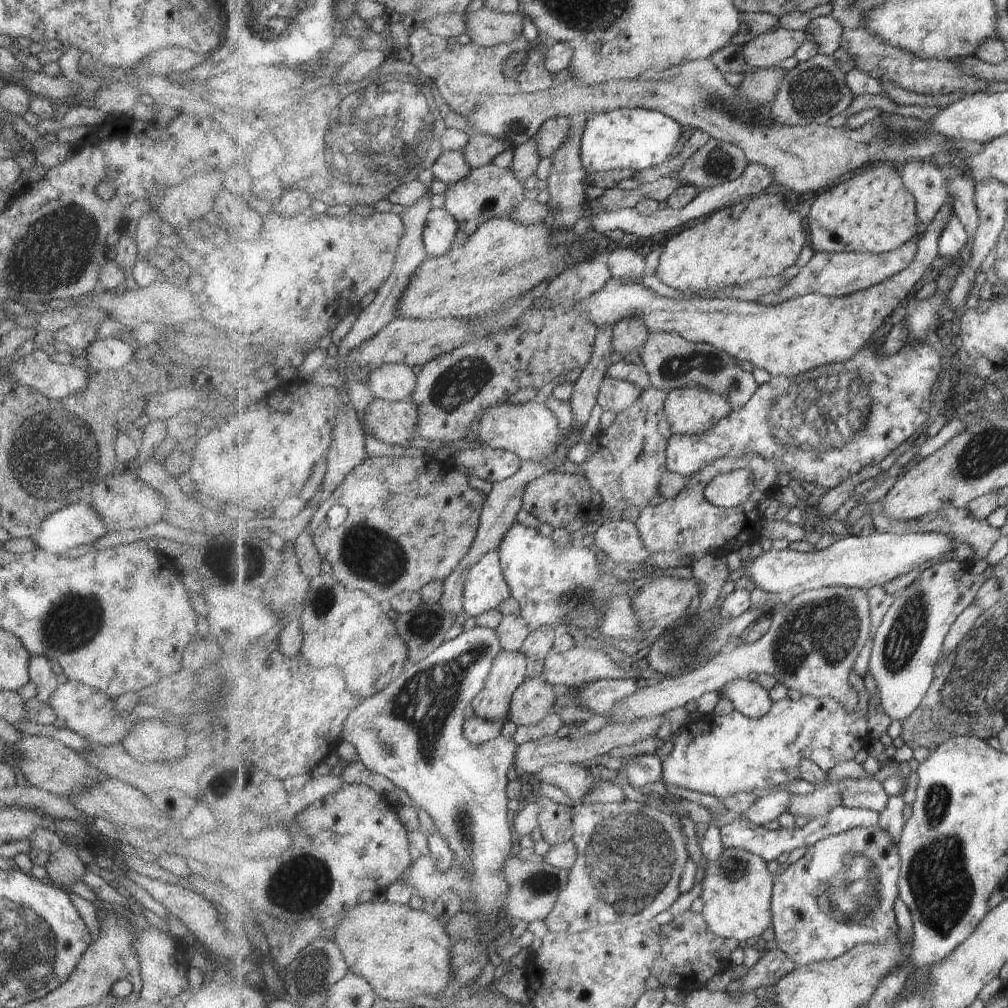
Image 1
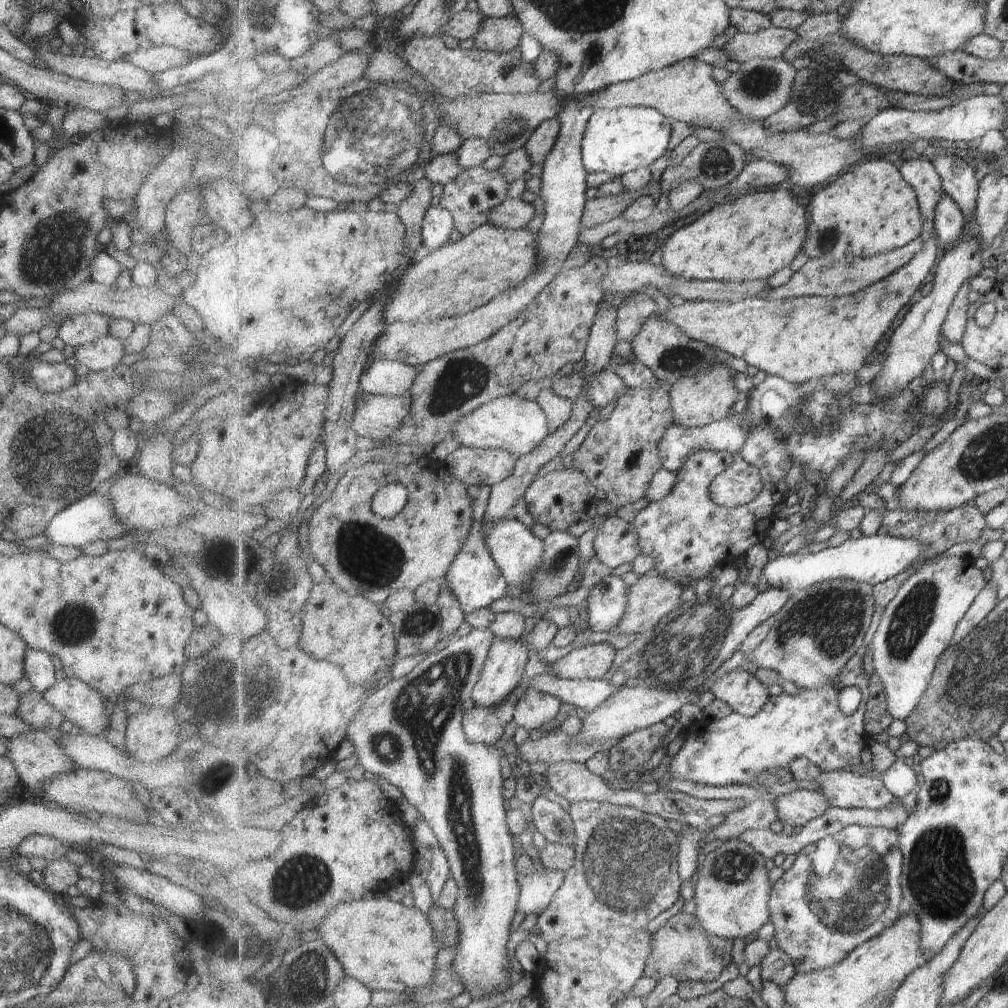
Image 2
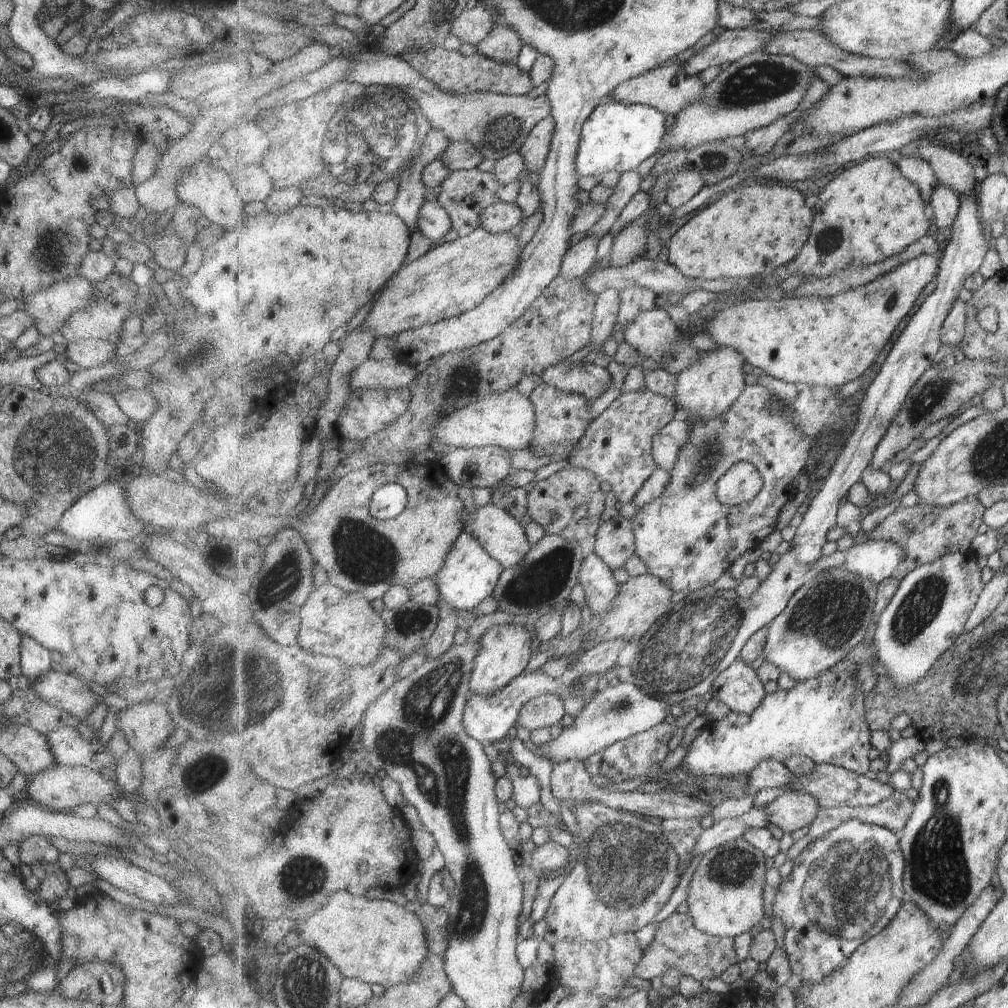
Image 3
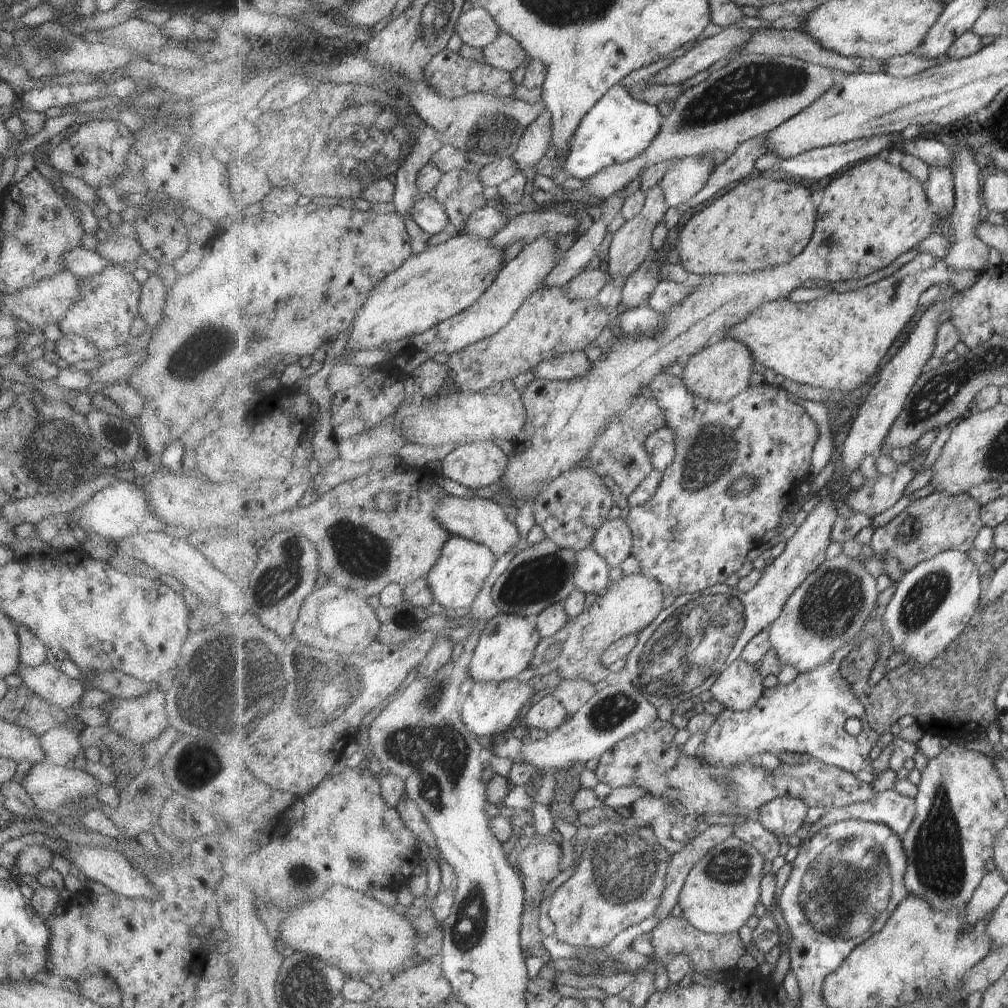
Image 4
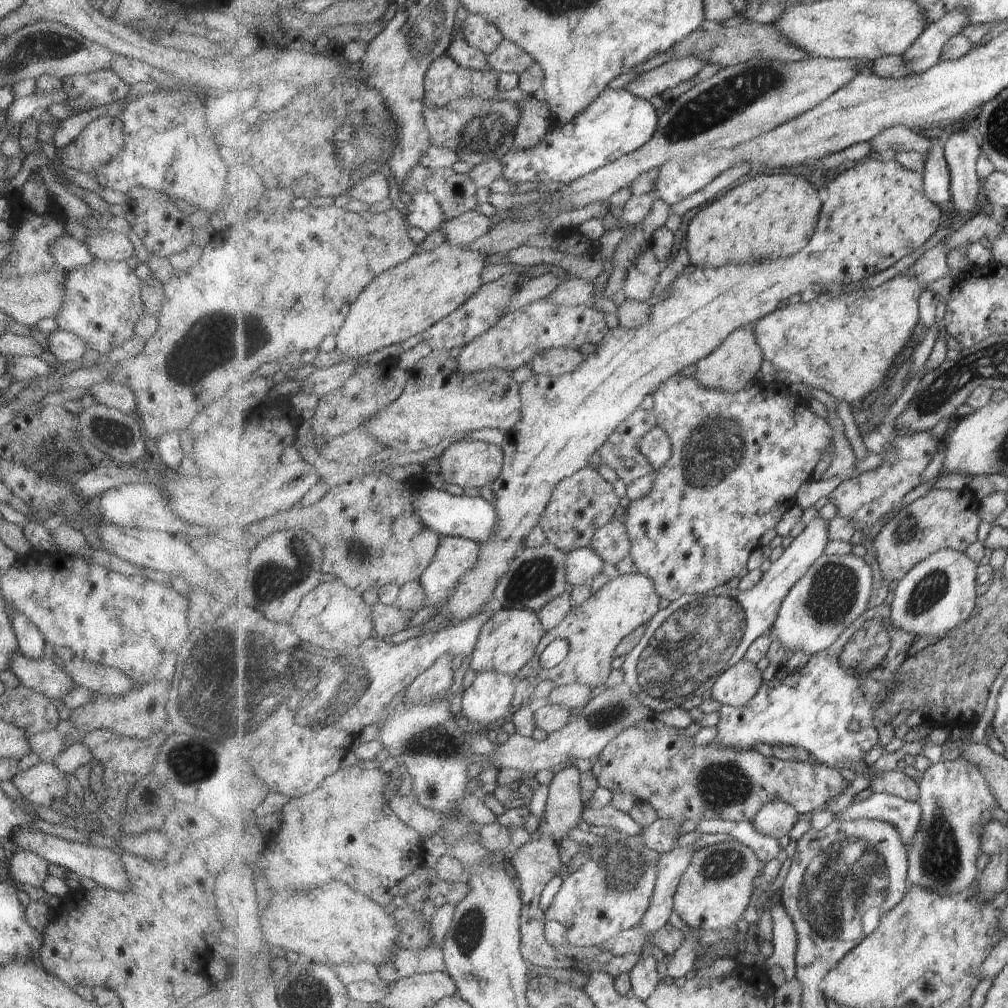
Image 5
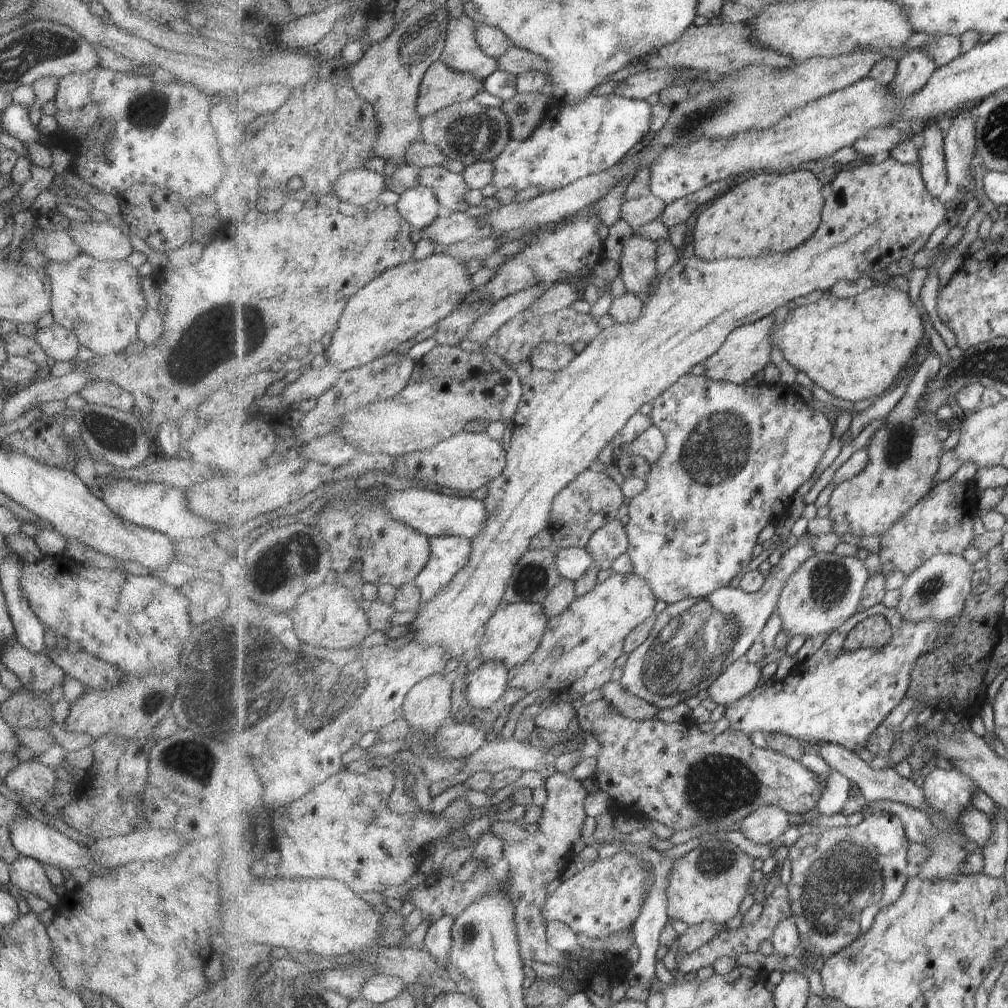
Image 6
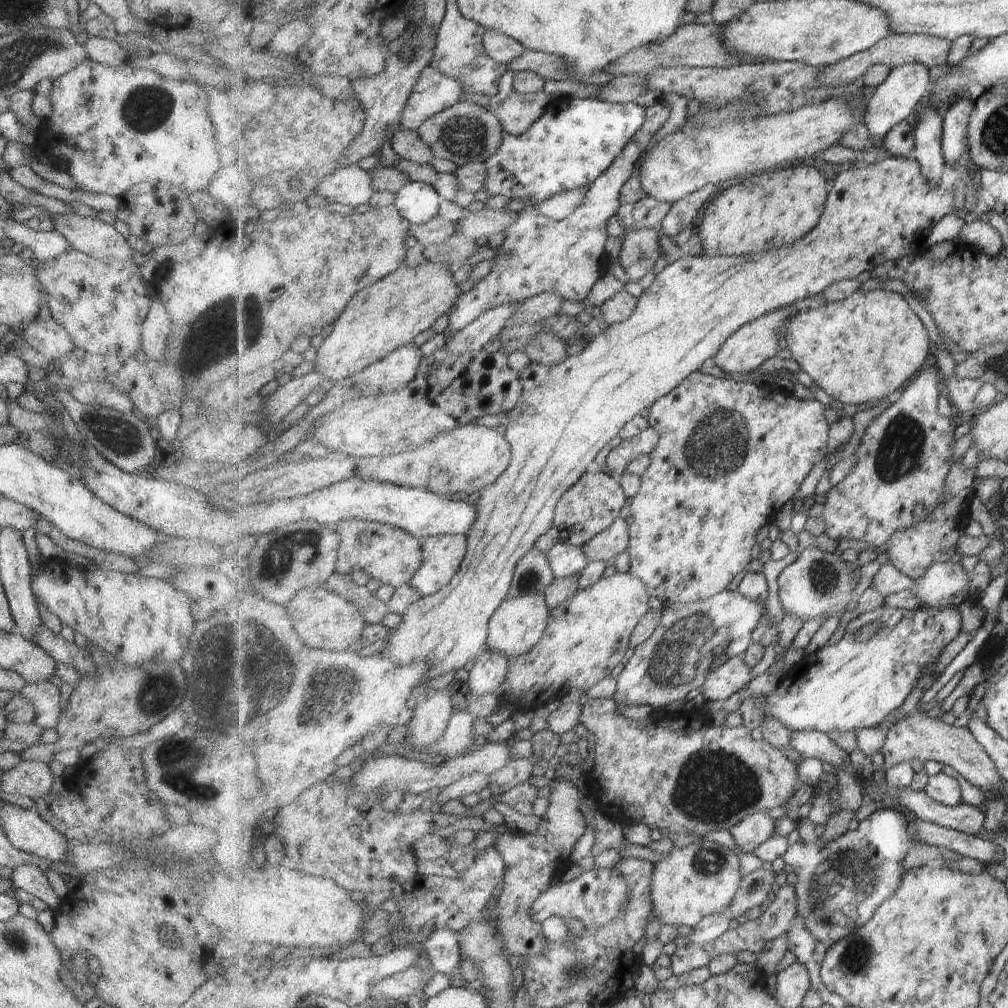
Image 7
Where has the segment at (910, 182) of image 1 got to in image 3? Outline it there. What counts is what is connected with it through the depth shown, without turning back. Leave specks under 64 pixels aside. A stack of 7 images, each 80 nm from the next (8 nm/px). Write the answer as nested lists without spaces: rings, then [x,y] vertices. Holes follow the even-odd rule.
[[[913,155],[901,157],[897,165],[903,174],[920,188],[925,202],[929,204],[934,188],[939,184],[936,172],[929,162]]]

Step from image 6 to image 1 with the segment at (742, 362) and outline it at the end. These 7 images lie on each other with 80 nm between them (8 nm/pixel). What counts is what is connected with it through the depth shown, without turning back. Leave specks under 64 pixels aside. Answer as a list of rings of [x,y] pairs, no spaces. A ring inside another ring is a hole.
[[[700,386],[672,390],[666,400],[666,415],[674,434],[708,432],[731,411],[729,398]]]

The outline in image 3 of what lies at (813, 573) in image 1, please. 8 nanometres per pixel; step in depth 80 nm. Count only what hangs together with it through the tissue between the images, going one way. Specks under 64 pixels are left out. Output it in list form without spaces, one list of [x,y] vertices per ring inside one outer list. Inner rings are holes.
[[[871,541],[853,545],[846,551],[835,551],[833,556],[823,557],[814,572],[845,567],[876,583],[892,576],[904,559],[904,550],[893,541]]]

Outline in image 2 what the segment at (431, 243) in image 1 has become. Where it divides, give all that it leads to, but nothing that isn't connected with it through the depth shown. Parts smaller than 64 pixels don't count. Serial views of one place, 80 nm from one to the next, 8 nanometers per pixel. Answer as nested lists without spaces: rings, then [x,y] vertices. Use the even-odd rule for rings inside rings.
[[[431,205],[425,213],[422,237],[430,251],[436,251],[451,243],[451,232],[456,224],[453,215],[443,205]]]

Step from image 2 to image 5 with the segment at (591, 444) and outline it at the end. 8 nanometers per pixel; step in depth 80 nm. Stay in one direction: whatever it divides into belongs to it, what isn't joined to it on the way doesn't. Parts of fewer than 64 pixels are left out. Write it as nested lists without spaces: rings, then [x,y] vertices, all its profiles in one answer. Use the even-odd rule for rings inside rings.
[[[639,408],[633,413],[623,425],[620,426],[611,438],[600,448],[593,457],[591,467],[597,468],[599,464],[606,464],[614,470],[618,478],[629,486],[637,482],[640,478],[655,474],[651,461],[638,449],[638,442],[653,428],[658,426],[657,414],[652,409],[650,411]]]

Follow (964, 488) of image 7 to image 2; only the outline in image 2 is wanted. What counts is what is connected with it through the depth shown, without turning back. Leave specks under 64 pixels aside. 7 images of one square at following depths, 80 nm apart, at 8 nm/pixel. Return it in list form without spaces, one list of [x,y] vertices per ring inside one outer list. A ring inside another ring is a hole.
[[[859,492],[854,496],[854,505],[866,507],[868,510],[877,509],[882,514],[880,522],[881,530],[893,537],[901,537],[915,539],[921,541],[924,546],[929,549],[925,555],[921,555],[918,561],[913,561],[906,566],[905,574],[911,576],[915,571],[918,571],[925,560],[929,558],[937,558],[937,555],[951,548],[953,544],[961,544],[961,542],[975,542],[975,540],[983,541],[989,537],[988,522],[986,515],[979,510],[975,501],[967,501],[963,506],[958,506],[956,509],[948,511],[917,511],[903,512],[903,510],[887,510],[884,508],[882,499],[877,494],[866,494]]]

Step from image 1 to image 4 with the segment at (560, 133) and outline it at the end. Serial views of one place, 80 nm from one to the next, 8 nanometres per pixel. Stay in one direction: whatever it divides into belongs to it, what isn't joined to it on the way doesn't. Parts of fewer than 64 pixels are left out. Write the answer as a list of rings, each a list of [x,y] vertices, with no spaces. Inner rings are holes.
[[[546,107],[542,113],[524,130],[524,136],[512,158],[521,170],[529,172],[529,180],[534,177],[534,166],[542,161],[548,148],[552,147],[553,117]]]

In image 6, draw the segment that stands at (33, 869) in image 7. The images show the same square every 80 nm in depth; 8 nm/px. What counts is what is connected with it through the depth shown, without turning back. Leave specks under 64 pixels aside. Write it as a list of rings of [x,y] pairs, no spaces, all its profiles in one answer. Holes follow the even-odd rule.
[[[18,854],[18,857],[8,864],[8,875],[11,884],[19,890],[27,890],[39,896],[52,907],[58,903],[59,896],[53,891],[43,873],[43,865],[38,860]]]

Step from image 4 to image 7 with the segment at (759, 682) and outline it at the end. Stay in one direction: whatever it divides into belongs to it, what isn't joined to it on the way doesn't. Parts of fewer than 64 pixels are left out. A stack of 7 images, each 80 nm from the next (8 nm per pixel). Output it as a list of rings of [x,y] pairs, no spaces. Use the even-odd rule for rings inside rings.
[[[735,657],[712,669],[702,686],[704,700],[709,703],[724,701],[735,692],[745,688],[751,682],[751,667],[745,664],[742,657]]]

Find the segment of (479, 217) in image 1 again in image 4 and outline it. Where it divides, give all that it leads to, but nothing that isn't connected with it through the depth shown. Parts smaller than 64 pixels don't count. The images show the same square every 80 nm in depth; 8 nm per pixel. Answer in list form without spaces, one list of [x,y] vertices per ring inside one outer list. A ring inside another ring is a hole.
[[[462,169],[446,172],[434,190],[436,199],[444,206],[456,233],[462,234],[467,217],[487,204],[483,196],[485,186],[479,175]]]

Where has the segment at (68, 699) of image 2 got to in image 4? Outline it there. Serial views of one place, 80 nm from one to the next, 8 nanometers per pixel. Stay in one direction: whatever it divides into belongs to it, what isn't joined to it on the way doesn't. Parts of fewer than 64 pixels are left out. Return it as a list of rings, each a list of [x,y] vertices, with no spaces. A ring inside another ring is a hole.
[[[52,659],[37,666],[19,663],[15,673],[21,677],[23,685],[47,702],[62,709],[68,706],[79,707],[77,702],[85,686],[77,679],[72,679],[62,673]]]

